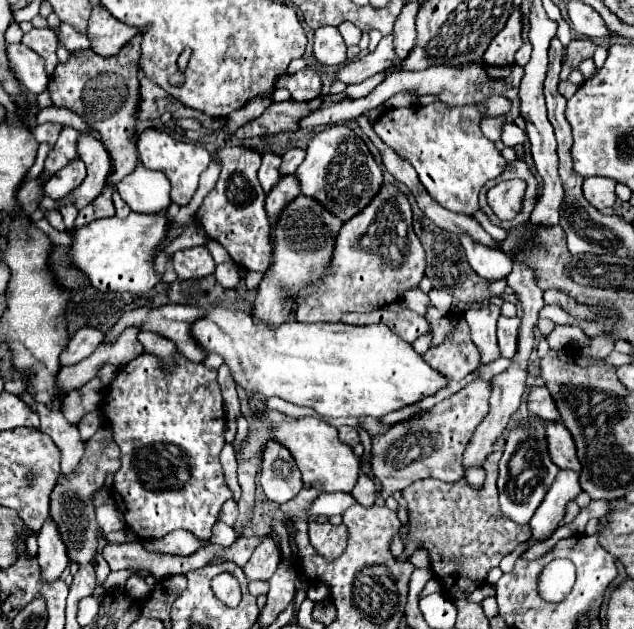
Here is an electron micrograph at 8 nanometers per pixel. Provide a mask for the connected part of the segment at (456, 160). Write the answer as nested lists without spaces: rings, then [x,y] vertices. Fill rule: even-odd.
[[[490,93],[482,103],[462,107],[446,107],[440,101],[434,101],[426,107],[412,105],[386,109],[374,125],[374,131],[390,149],[396,151],[396,155],[402,155],[416,169],[420,183],[434,201],[448,211],[474,215],[478,211],[478,193],[482,185],[488,179],[498,177],[506,167],[502,153],[480,131],[482,107],[490,117],[498,117],[512,109],[512,101],[500,93]]]

